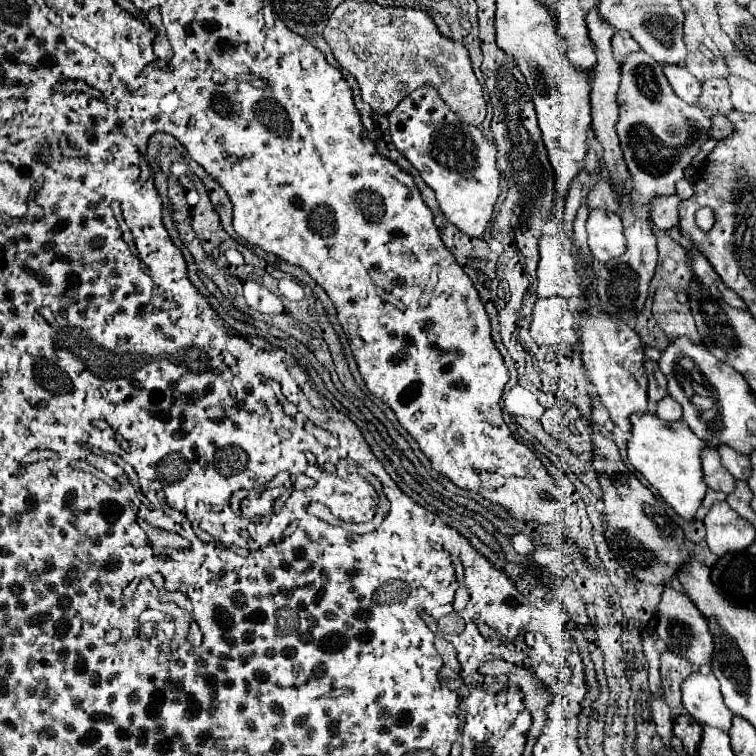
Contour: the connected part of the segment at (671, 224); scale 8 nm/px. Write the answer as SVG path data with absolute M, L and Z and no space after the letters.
M661 196L653 200L653 212L651 212L651 220L653 224L667 232L671 228L675 228L679 224L679 216L677 216L677 206L679 206L679 198L677 196Z

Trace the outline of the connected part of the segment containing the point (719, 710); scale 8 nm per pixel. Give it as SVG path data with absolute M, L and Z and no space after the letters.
M693 672L681 686L685 710L701 724L729 732L733 714L723 704L717 678L709 672Z

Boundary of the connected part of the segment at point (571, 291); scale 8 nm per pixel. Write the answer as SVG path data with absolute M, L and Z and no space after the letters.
M559 232L555 236L539 238L539 266L537 266L537 296L579 296L577 264L571 254L569 238Z

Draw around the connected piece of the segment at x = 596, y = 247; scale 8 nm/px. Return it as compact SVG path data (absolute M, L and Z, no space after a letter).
M591 210L587 220L589 248L597 262L605 264L625 252L625 236L619 214L609 214L605 210Z

